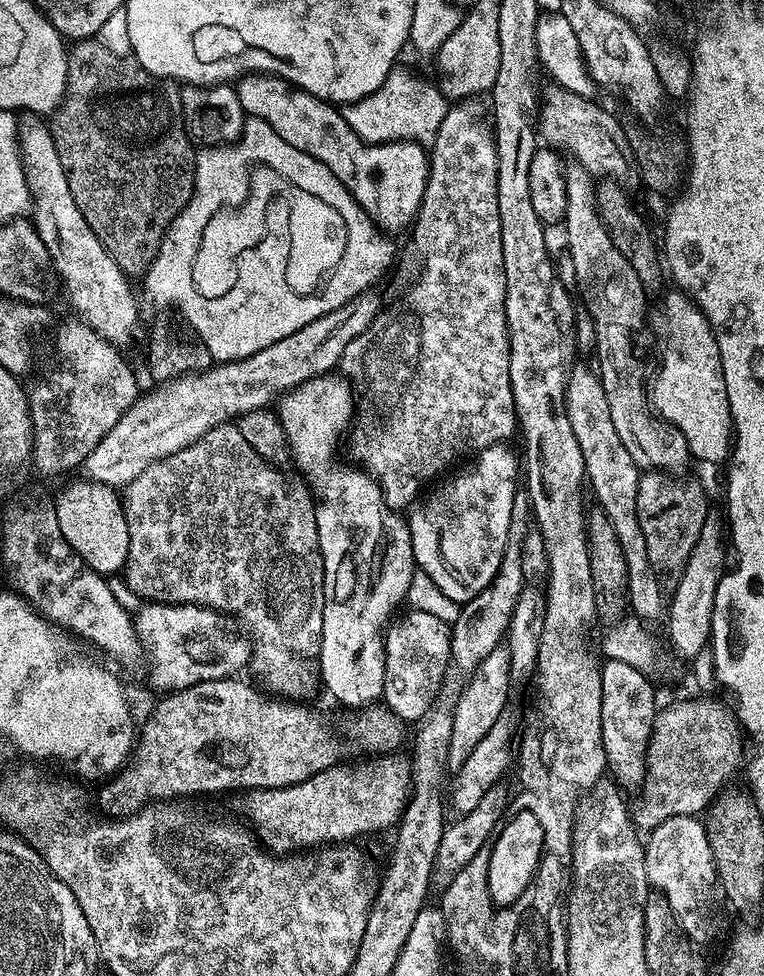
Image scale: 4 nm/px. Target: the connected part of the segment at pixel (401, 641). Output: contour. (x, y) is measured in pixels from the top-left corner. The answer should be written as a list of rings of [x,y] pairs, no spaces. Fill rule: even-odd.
[[[411,610],[391,617],[384,632],[384,695],[383,703],[400,721],[419,721],[436,704],[436,694],[448,671],[452,654],[449,621]]]

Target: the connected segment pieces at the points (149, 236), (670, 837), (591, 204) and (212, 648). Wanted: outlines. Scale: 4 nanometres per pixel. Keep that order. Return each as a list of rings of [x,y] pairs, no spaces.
[[[76,42],[71,45],[68,54],[68,88],[60,99],[60,106],[51,113],[50,131],[52,141],[58,150],[58,158],[62,158],[62,170],[66,174],[66,182],[70,182],[70,194],[74,196],[74,206],[82,212],[82,218],[86,220],[86,226],[94,232],[102,242],[102,246],[114,258],[125,276],[129,278],[143,277],[148,268],[154,262],[158,250],[162,246],[164,236],[168,233],[168,227],[178,218],[178,214],[190,202],[194,186],[194,174],[196,173],[196,152],[193,141],[187,130],[184,129],[184,115],[182,114],[182,98],[180,88],[175,83],[165,82],[160,78],[150,78],[143,68],[133,67],[132,80],[136,84],[124,84],[123,63],[118,62],[118,57],[113,52],[101,50],[99,47],[88,49],[89,45],[84,42]]]
[[[671,816],[661,820],[647,833],[644,844],[646,878],[653,889],[667,904],[681,932],[689,941],[704,940],[712,928],[712,915],[716,912],[716,903],[722,900],[717,883],[714,857],[707,830],[696,816]]]
[[[564,164],[566,182],[566,214],[562,221],[564,236],[568,239],[568,256],[572,259],[572,272],[576,275],[576,288],[588,307],[592,319],[592,332],[596,335],[596,360],[600,363],[598,375],[606,392],[610,406],[611,421],[614,422],[622,446],[640,470],[659,470],[669,474],[679,473],[690,463],[686,438],[677,428],[661,422],[650,407],[650,396],[646,391],[644,364],[636,357],[632,345],[632,332],[645,327],[644,295],[646,289],[640,283],[634,266],[622,258],[618,246],[610,238],[608,228],[596,213],[594,180],[580,164]]]
[[[153,601],[141,605],[133,624],[145,655],[150,658],[150,682],[159,693],[172,693],[200,681],[231,677],[251,661],[251,641],[245,635],[224,630],[222,620],[221,613],[199,604]]]

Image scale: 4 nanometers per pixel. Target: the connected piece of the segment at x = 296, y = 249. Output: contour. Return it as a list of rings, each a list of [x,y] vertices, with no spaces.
[[[280,178],[280,206],[294,206],[292,212],[292,258],[290,258],[290,270],[288,278],[290,284],[298,290],[308,290],[316,276],[328,268],[340,254],[342,250],[342,240],[344,232],[342,228],[348,228],[348,220],[336,208],[336,204],[326,202],[326,198],[308,200],[306,196],[300,194],[300,190],[290,190],[290,182]]]

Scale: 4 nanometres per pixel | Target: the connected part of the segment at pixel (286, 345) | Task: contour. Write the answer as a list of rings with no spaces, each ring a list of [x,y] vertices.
[[[374,290],[362,292],[350,302],[344,303],[337,310],[324,314],[322,318],[307,323],[301,330],[292,335],[274,342],[265,350],[248,355],[244,359],[223,361],[211,366],[211,368],[197,373],[180,375],[168,382],[157,385],[154,391],[139,395],[135,403],[131,404],[126,414],[114,424],[98,442],[98,446],[87,456],[82,465],[86,472],[85,477],[89,481],[105,484],[113,488],[123,488],[134,478],[156,461],[173,456],[178,450],[192,445],[198,438],[205,436],[209,430],[218,424],[229,423],[238,416],[254,410],[268,408],[284,392],[312,380],[314,376],[327,375],[340,363],[340,358],[346,350],[346,346],[353,341],[358,334],[364,333],[370,322],[376,317],[382,307]]]

